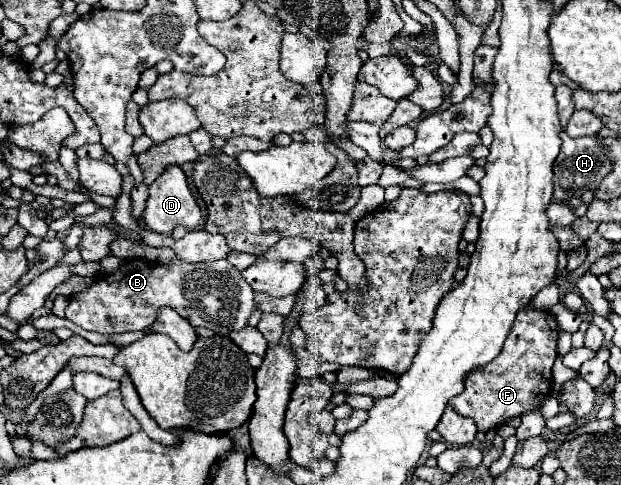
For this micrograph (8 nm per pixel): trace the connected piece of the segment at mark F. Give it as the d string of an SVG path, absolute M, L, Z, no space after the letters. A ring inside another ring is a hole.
M524 308L518 312L508 340L496 360L486 364L484 368L476 368L472 376L468 376L468 384L460 396L454 396L450 404L462 416L468 416L476 422L478 432L494 430L506 424L514 416L524 416L528 412L540 410L544 400L552 394L552 364L558 356L558 324L556 318L546 310Z

